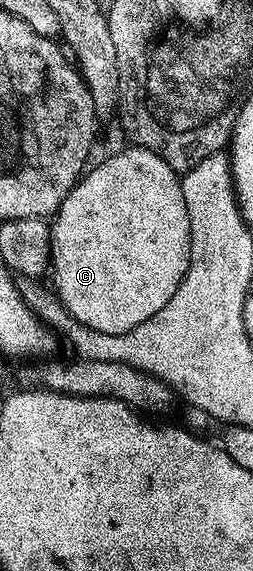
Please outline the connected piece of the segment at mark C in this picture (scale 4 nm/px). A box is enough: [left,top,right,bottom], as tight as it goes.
[51,144,191,334]

